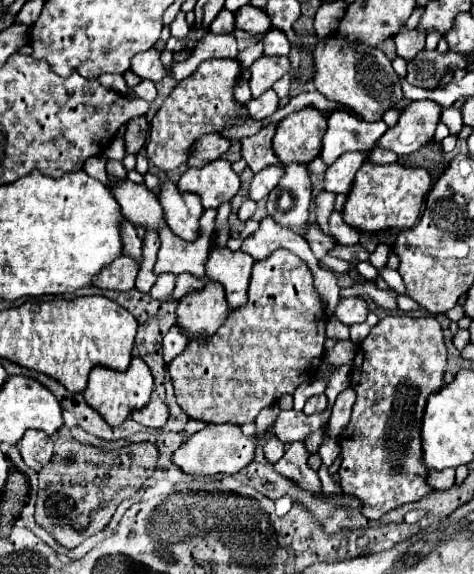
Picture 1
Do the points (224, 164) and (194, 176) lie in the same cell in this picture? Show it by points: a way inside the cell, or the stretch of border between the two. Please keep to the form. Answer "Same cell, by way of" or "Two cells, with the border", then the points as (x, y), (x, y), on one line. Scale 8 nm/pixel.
Same cell, by way of (218, 185), (197, 186)

